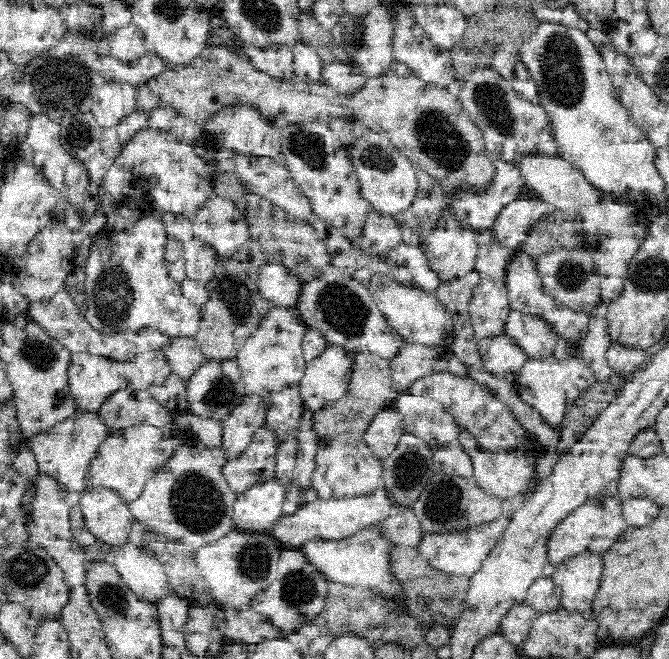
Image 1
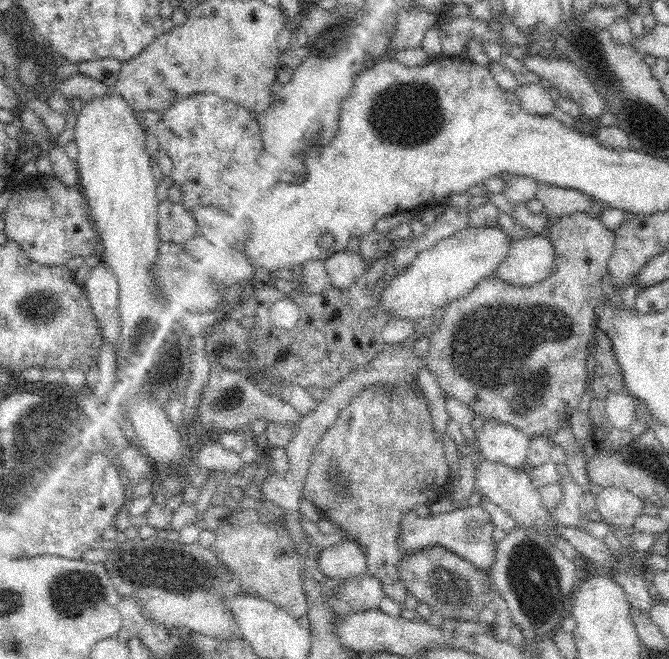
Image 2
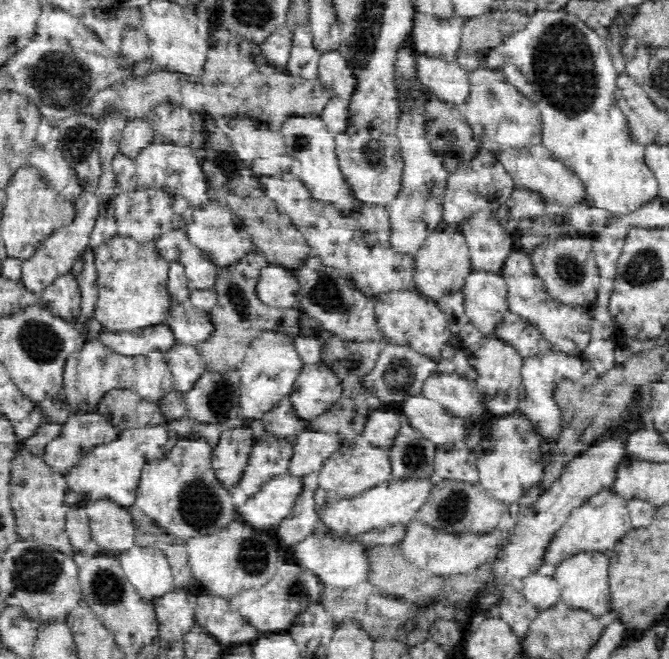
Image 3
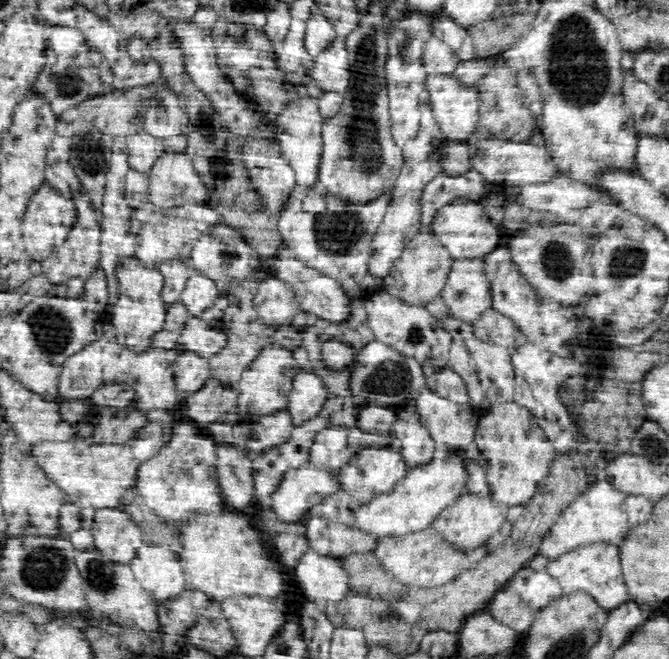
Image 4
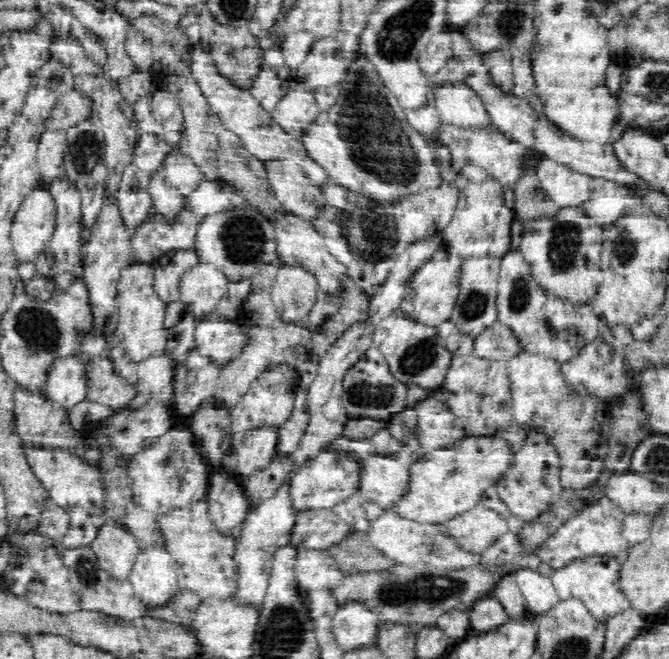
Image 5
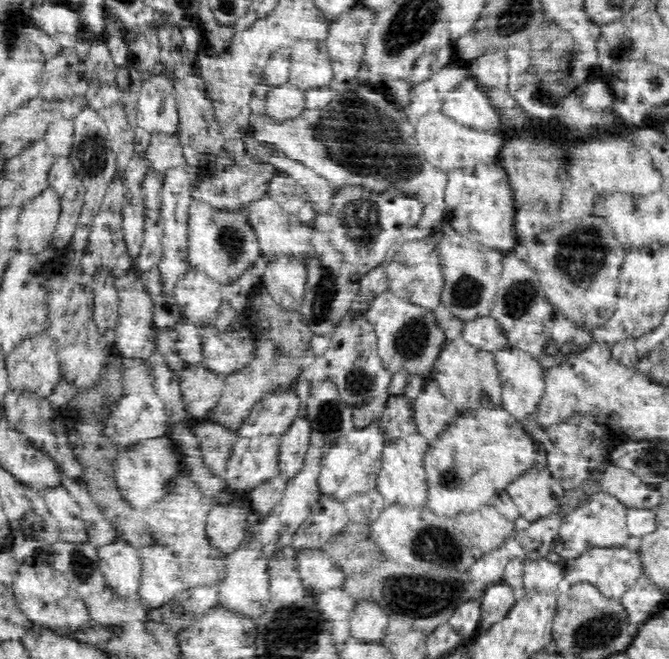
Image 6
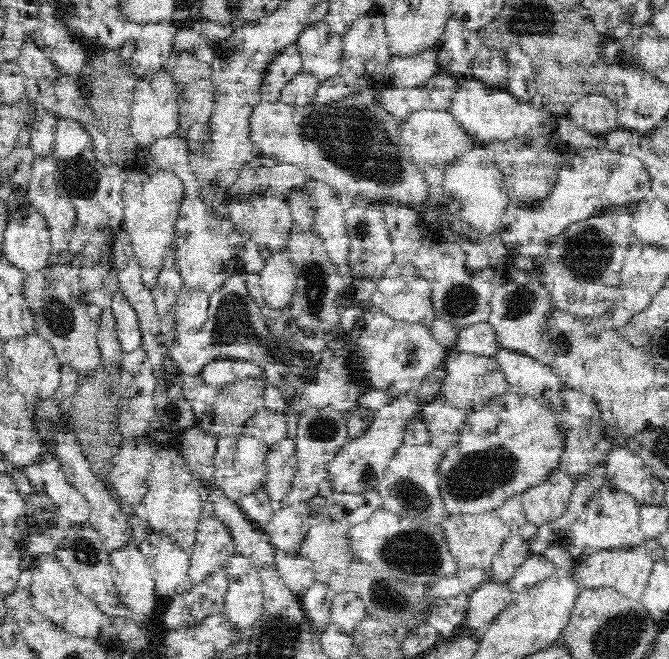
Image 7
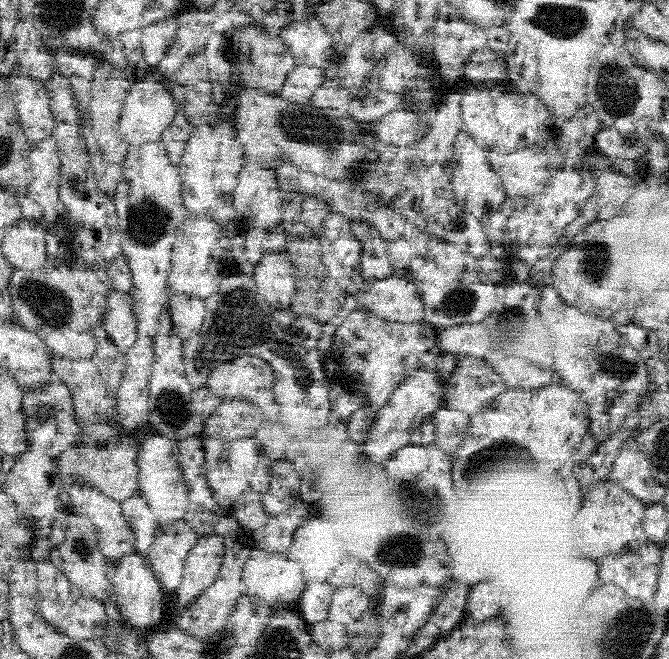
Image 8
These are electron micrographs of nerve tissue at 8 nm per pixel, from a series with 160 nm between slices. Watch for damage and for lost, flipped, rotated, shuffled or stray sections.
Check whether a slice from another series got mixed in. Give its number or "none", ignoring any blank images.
2

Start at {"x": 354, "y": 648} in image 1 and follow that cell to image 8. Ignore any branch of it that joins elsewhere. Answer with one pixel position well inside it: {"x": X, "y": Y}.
{"x": 347, "y": 606}

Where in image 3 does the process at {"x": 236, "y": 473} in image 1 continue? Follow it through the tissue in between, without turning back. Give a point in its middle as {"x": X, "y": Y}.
{"x": 271, "y": 457}

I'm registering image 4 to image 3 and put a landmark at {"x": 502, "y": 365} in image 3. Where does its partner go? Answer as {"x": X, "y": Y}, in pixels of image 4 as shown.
{"x": 496, "y": 360}

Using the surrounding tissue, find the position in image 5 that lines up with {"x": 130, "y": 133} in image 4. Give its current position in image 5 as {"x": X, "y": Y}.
{"x": 127, "y": 124}

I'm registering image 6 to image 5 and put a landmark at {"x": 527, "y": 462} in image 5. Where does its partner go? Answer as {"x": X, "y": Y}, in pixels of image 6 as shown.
{"x": 522, "y": 456}

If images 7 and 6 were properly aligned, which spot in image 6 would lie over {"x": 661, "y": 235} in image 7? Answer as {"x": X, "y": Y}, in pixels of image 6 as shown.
{"x": 665, "y": 240}

